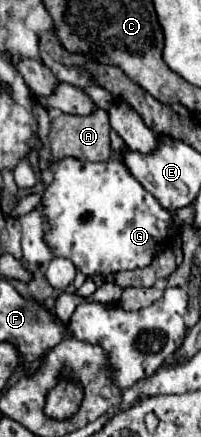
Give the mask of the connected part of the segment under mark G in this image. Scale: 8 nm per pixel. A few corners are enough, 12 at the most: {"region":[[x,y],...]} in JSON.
{"region":[[60,160],[54,256],[144,268],[172,214],[120,160]]}

